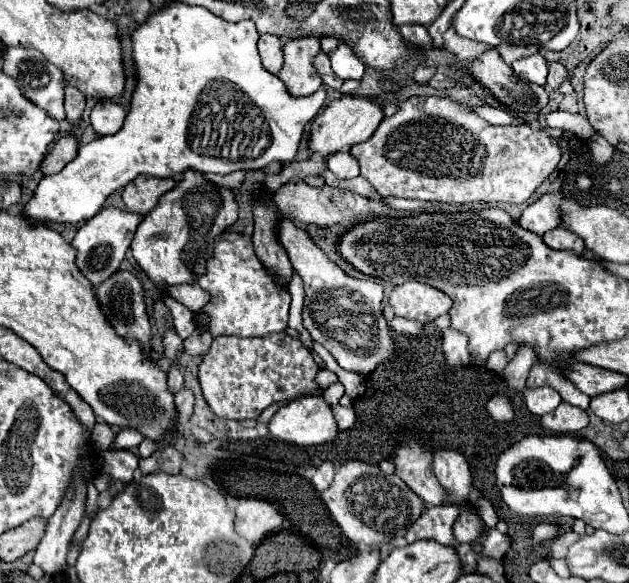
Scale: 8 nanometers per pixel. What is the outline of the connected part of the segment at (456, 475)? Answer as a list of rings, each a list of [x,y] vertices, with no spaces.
[[[436,450],[432,470],[438,482],[448,490],[450,500],[466,500],[472,488],[470,468],[462,454],[454,450]]]

